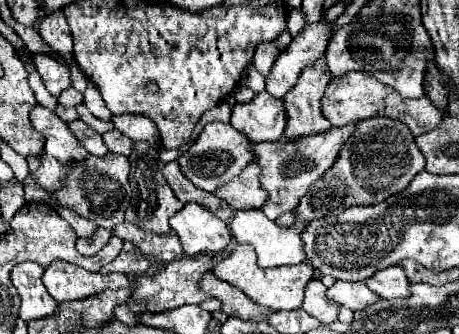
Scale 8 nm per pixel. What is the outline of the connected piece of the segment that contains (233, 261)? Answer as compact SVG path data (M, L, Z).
M239 243L235 247L235 251L223 259L221 263L217 263L213 267L213 273L239 287L245 295L249 295L255 303L263 305L263 307L271 307L271 309L299 309L303 303L303 289L305 285L313 279L313 267L309 263L299 263L299 265L283 265L283 267L273 267L273 269L259 269L257 261L255 261L255 251L251 249L251 245L243 245Z

